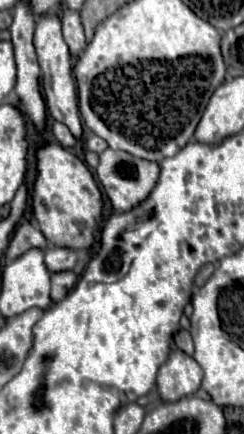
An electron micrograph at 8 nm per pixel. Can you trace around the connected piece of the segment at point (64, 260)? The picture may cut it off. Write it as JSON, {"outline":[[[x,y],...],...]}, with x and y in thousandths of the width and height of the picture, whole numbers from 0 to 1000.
{"outline":[[[205,567],[189,576],[189,618],[205,618],[205,627],[270,627],[295,622],[303,608],[311,608],[303,576],[246,571],[246,567]]]}

